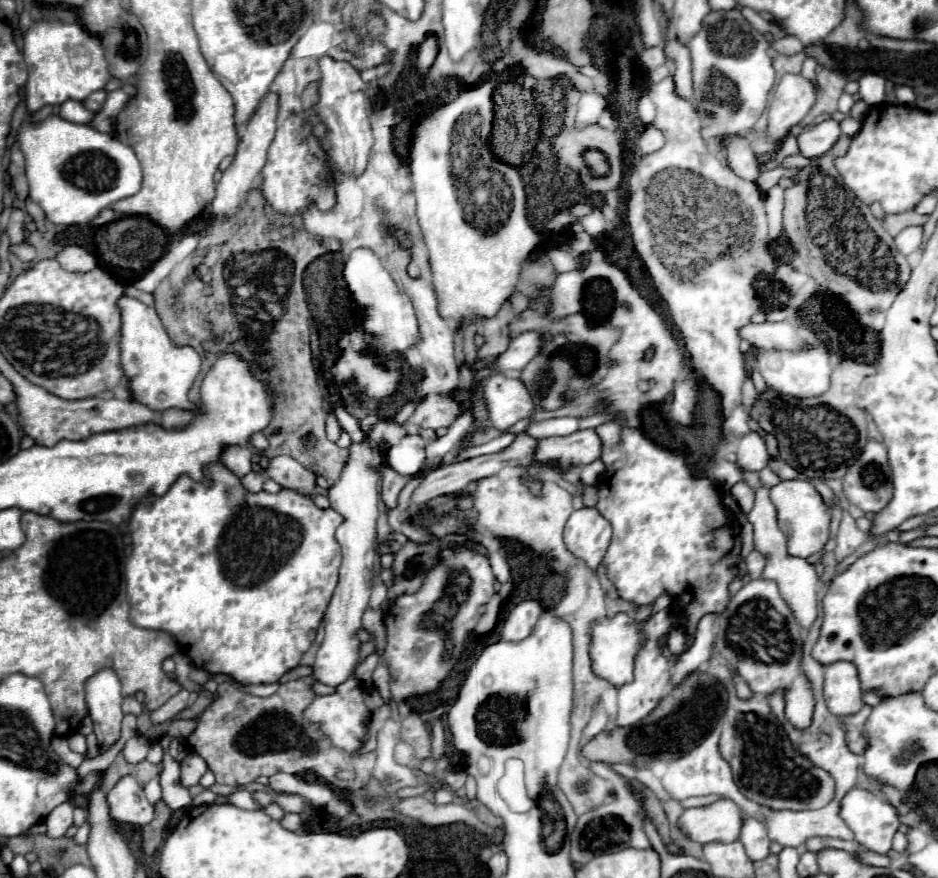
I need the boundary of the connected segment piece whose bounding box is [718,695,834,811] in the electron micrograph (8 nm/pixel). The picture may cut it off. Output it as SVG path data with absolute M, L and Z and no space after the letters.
M730 697L722 715L720 755L730 763L734 783L742 795L770 809L820 809L834 797L834 779L814 767L788 741L782 725L770 711L768 697L750 697L746 701Z

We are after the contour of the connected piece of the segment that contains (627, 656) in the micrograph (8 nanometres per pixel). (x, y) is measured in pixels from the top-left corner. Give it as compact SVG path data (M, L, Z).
M616 613L614 617L594 621L590 629L590 659L594 675L608 681L614 687L630 683L634 679L634 657L640 645L642 645L642 633L638 629L638 623L630 615Z

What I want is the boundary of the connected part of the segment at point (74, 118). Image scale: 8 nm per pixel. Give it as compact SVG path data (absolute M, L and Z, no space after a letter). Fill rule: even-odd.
M64 101L60 105L60 113L58 113L62 119L68 119L72 123L88 123L94 113L88 111L80 101Z

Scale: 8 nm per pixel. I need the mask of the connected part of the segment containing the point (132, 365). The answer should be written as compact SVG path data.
M124 295L118 299L118 309L122 317L120 363L126 377L132 379L132 397L154 411L164 411L170 407L194 407L188 401L188 389L200 371L200 355L192 347L176 347L170 341L154 307Z

